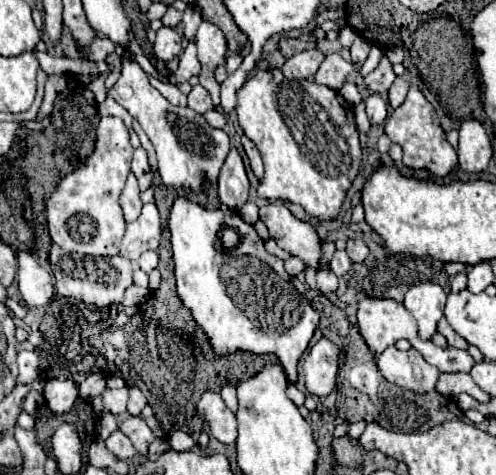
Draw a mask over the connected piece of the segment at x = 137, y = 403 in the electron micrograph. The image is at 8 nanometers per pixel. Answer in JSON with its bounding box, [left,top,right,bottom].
[128,388,146,416]

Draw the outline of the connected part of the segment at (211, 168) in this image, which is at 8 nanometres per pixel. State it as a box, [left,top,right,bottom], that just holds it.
[108,62,230,190]

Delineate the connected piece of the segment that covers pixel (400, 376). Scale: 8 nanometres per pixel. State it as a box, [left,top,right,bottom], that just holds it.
[376,346,440,392]

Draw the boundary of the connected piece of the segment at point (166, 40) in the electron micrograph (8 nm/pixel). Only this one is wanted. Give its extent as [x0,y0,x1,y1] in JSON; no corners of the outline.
[152,26,182,62]

